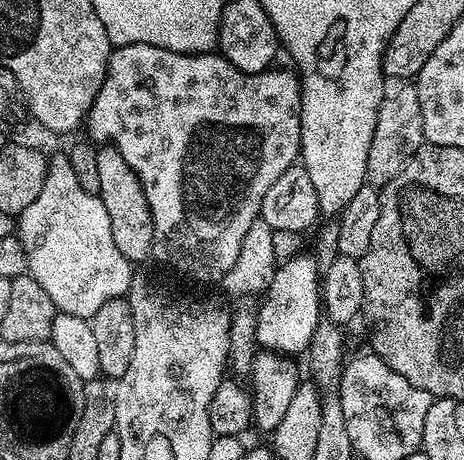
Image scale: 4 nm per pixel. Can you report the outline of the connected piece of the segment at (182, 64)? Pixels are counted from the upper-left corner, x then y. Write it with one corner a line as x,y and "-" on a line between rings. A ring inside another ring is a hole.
141,43
141,59
139,59
139,101
99,101
93,103
87,118
88,138
97,145
111,145
121,154
123,161
131,165
131,169
141,178
143,193
147,197
147,205
151,209
151,225
153,226
152,258
158,259
165,267
194,279
197,283
217,283
224,280
226,273
235,265
235,257
239,257
239,249
247,229
261,214
261,202
267,197
267,189
279,181
279,177
289,167
298,162
301,154
301,80
292,70
277,71
270,69
259,73
243,73
235,69
220,53
204,55
184,55
167,49
159,49
159,45
143,45
-
131,111
131,117
125,115

